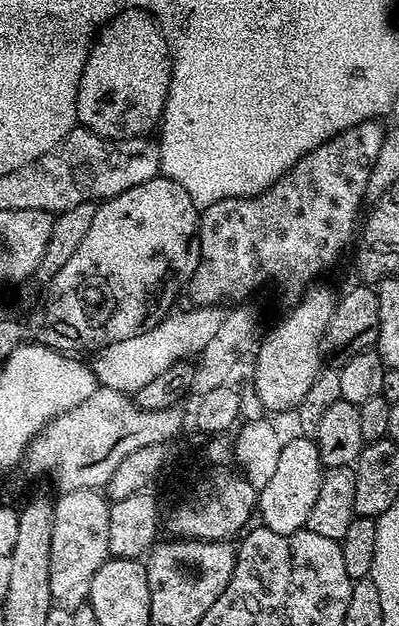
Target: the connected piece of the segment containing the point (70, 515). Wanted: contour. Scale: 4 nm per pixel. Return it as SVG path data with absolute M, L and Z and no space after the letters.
M85 487L68 491L56 503L52 529L50 598L57 606L77 609L87 602L92 577L111 558L108 543L110 503L101 490Z

